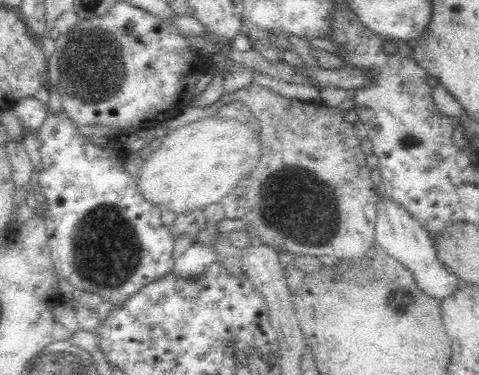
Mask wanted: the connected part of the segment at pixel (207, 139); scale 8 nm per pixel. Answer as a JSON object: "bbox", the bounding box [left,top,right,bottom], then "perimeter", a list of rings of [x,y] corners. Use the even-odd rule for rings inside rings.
{"bbox":[134,116,262,215],"perimeter":[[[209,116],[179,126],[166,134],[163,139],[161,147],[144,154],[141,173],[134,179],[144,199],[175,215],[204,210],[211,204],[219,204],[239,183],[241,177],[251,177],[262,155],[259,128],[217,116]]]}

